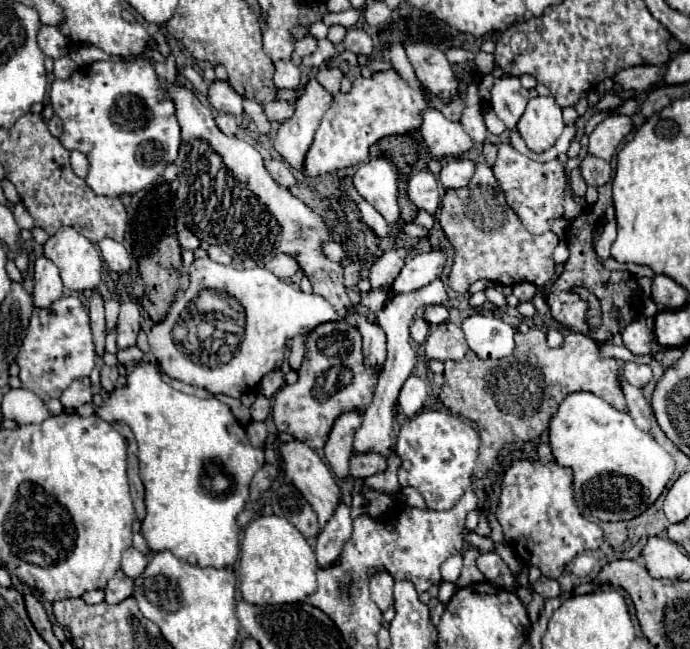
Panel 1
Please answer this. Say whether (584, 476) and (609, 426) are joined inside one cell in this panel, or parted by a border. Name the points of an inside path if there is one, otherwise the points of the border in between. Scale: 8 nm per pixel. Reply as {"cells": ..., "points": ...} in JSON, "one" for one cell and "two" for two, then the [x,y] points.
{"cells":"one","points":[[595,450]]}

